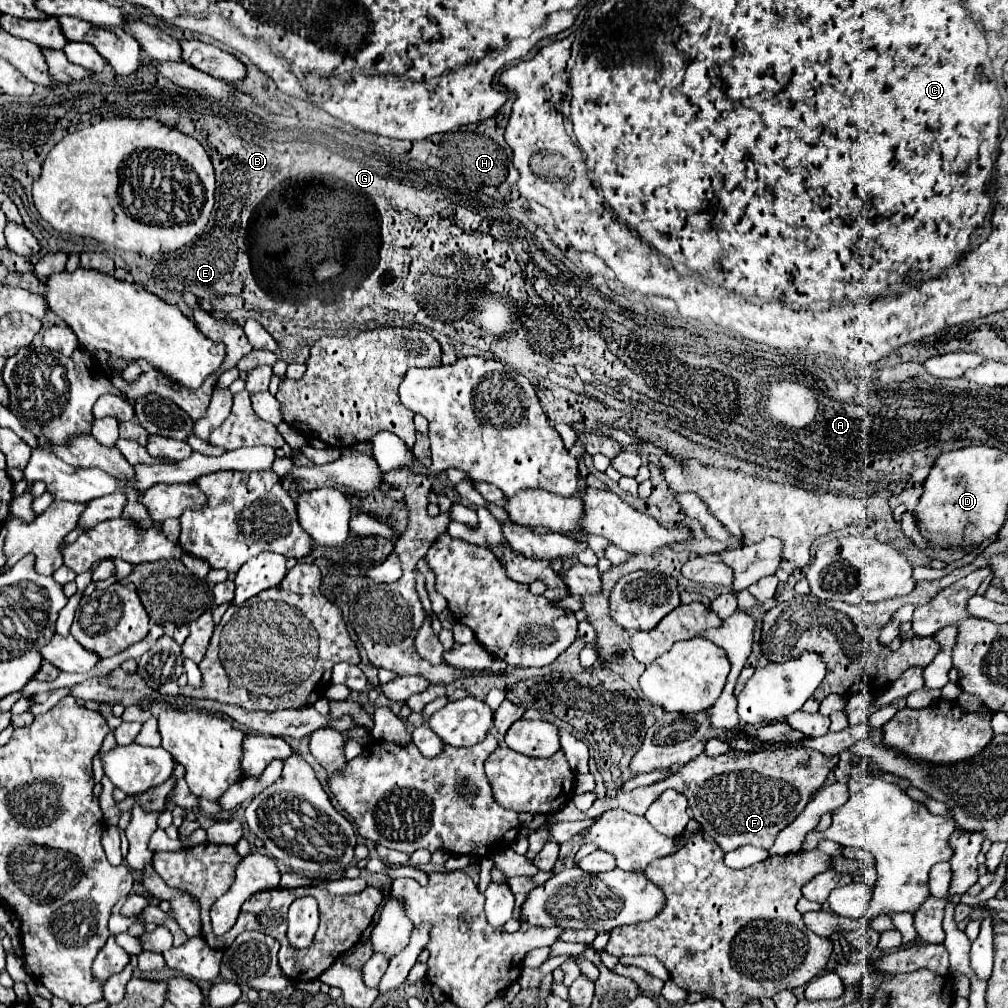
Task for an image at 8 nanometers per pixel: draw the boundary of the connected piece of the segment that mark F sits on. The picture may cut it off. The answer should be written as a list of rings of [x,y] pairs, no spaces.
[[[785,748],[785,750],[775,750],[775,752],[739,752],[739,750],[731,750],[731,752],[725,752],[725,754],[719,754],[719,756],[705,756],[705,754],[701,754],[701,756],[697,756],[695,760],[691,760],[687,766],[683,766],[677,774],[673,774],[673,776],[667,776],[665,780],[659,780],[659,782],[655,782],[655,784],[651,784],[651,786],[643,786],[643,788],[635,788],[633,792],[627,792],[627,794],[623,794],[623,792],[619,791],[617,795],[613,798],[605,797],[603,799],[596,800],[594,804],[587,811],[578,810],[574,804],[570,801],[565,806],[561,807],[553,814],[553,819],[557,822],[561,821],[578,821],[584,820],[585,818],[598,818],[603,813],[610,809],[623,809],[627,810],[627,812],[631,812],[631,814],[645,814],[647,812],[647,808],[651,806],[651,802],[653,800],[657,800],[667,788],[673,788],[673,790],[677,790],[677,792],[681,792],[681,794],[685,794],[687,796],[687,800],[689,800],[689,808],[691,808],[691,814],[693,814],[693,818],[701,824],[701,828],[703,828],[703,832],[705,832],[705,836],[707,838],[711,838],[711,840],[715,840],[719,846],[721,846],[721,850],[723,852],[731,852],[731,850],[735,850],[735,848],[739,848],[739,846],[745,846],[745,844],[751,844],[751,846],[761,846],[761,848],[765,848],[765,850],[769,850],[771,846],[773,846],[773,842],[775,842],[775,838],[777,838],[777,834],[787,826],[787,824],[791,824],[793,820],[795,820],[795,816],[807,806],[807,802],[813,798],[813,794],[823,786],[823,782],[825,782],[825,778],[827,778],[827,774],[833,770],[833,766],[837,764],[837,758],[827,758],[827,756],[823,756],[821,752],[817,752],[817,750],[811,750],[811,748]]]

